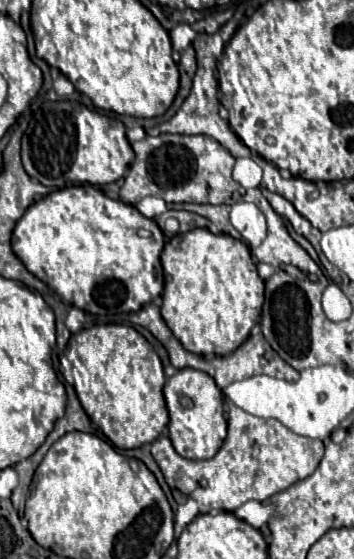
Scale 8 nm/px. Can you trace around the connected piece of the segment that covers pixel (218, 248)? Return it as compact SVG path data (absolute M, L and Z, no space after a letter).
M196 228L178 238L172 238L162 250L164 268L164 292L162 292L162 318L182 346L194 354L226 356L234 352L250 334L252 326L260 318L264 304L264 280L256 272L256 264L244 242L226 236L212 234L206 228Z

